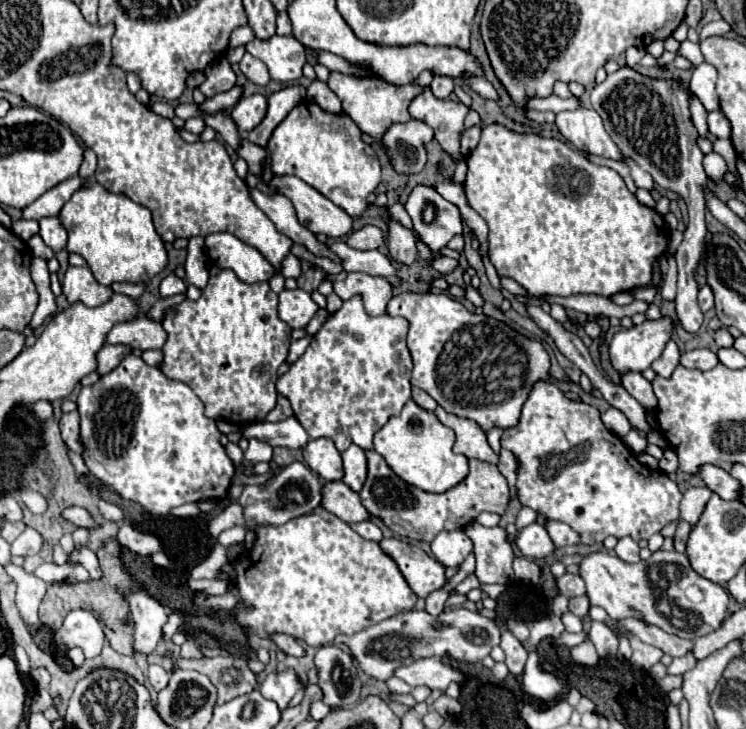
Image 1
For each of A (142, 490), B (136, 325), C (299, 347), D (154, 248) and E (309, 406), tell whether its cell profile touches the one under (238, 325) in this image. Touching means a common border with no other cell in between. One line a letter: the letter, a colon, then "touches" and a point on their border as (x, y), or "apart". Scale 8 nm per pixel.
A: touches (192, 391)
B: touches (166, 334)
C: touches (287, 353)
D: apart
E: touches (275, 385)

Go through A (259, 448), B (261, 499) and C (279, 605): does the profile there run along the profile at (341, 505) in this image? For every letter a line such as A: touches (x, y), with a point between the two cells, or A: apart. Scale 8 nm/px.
A: apart
B: touches (321, 494)
C: touches (336, 515)

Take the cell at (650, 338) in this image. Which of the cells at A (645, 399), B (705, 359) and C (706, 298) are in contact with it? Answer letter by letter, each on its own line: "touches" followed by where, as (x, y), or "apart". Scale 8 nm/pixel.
A: touches (631, 371)
B: apart
C: apart

